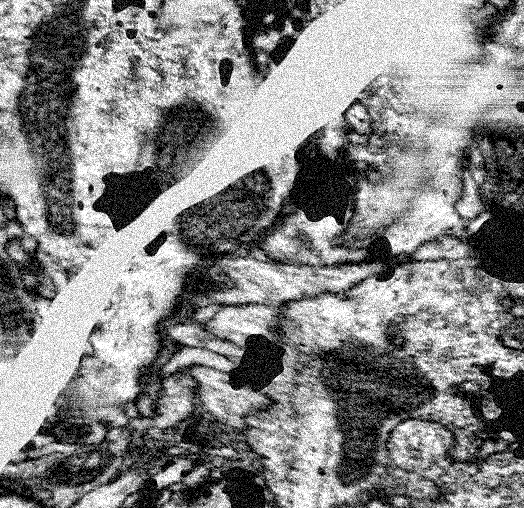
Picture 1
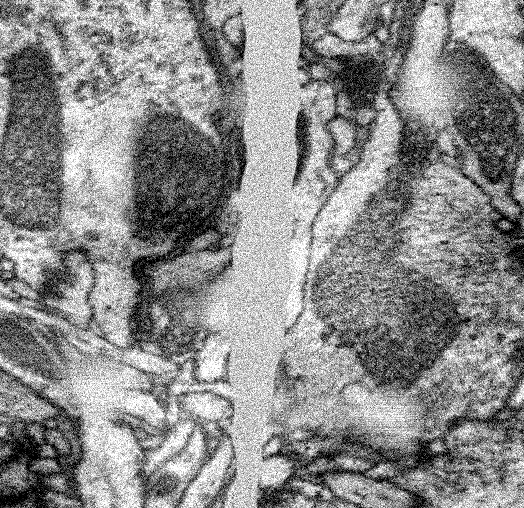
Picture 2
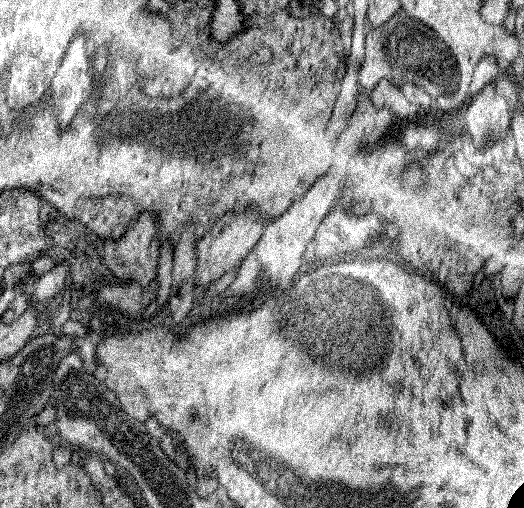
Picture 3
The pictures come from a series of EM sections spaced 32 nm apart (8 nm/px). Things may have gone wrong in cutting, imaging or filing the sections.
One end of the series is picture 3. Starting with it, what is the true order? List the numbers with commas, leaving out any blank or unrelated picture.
3, 1, 2

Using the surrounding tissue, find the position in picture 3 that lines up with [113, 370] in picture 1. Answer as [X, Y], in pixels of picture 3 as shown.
[131, 375]

